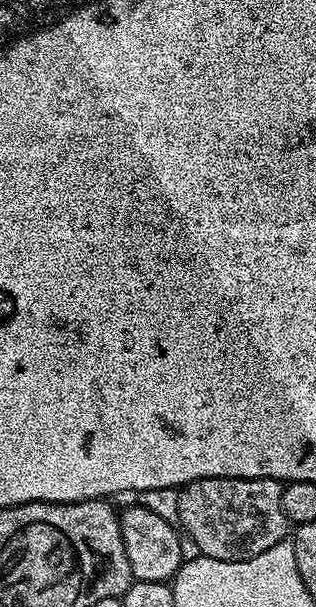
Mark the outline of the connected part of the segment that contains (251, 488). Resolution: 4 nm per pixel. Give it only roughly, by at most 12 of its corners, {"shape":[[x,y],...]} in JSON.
{"shape":[[198,479],[180,526],[202,555],[249,560],[288,534],[278,479]]}

